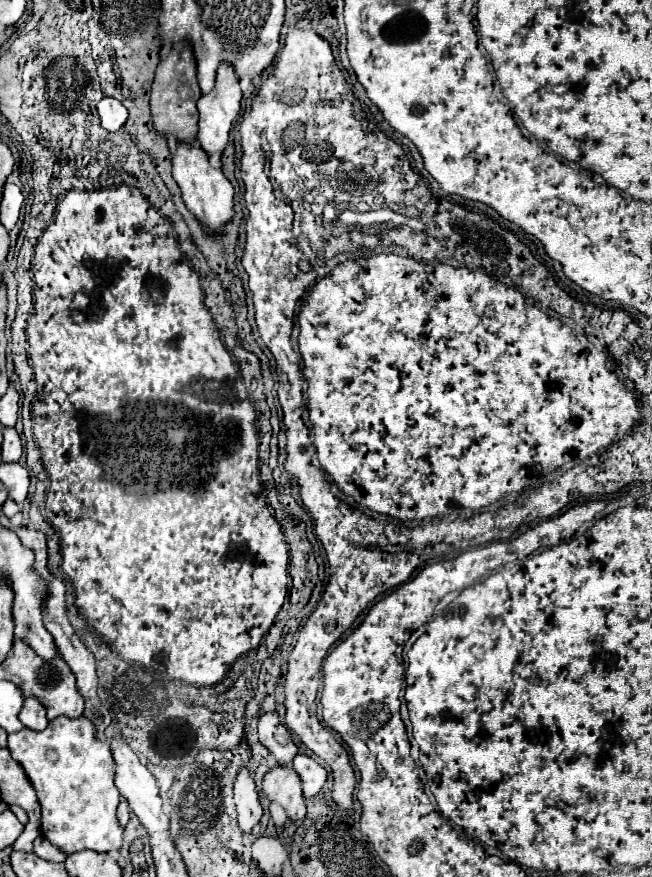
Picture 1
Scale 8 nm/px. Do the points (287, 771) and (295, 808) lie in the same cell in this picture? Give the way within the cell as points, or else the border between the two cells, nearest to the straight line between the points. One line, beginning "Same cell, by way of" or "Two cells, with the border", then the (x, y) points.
Same cell, by way of (294, 790)

